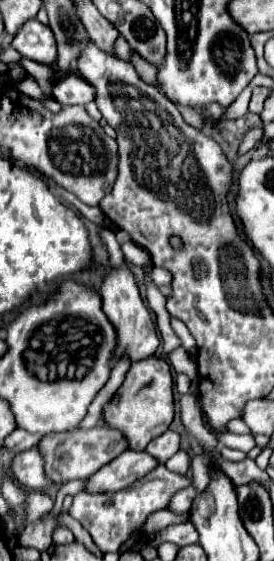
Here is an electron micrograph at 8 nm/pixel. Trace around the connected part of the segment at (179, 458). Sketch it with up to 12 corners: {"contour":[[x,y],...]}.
{"contour":[[178,451],[166,467],[184,475],[190,467],[188,453]]}

